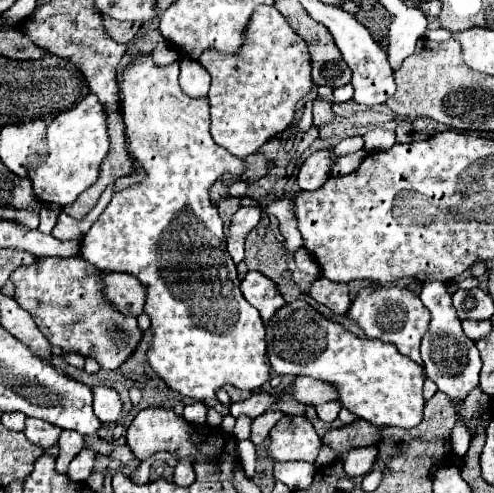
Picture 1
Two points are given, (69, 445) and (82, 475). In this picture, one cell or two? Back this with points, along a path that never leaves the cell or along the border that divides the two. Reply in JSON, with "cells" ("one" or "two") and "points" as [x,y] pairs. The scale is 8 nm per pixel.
{"cells":"two","points":[[67,474],[69,464],[71,463],[73,458],[84,448]]}

